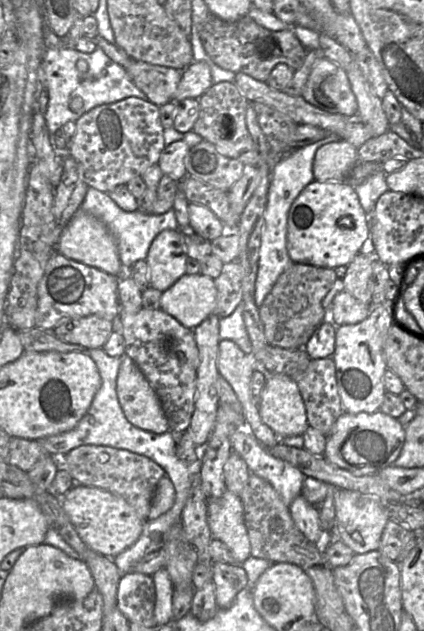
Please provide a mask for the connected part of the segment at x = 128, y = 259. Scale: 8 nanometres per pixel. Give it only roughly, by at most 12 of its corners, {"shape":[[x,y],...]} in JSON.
{"shape":[[88,187],[80,209],[116,239],[122,265],[146,260],[160,232],[179,228],[173,209],[126,212]]}

